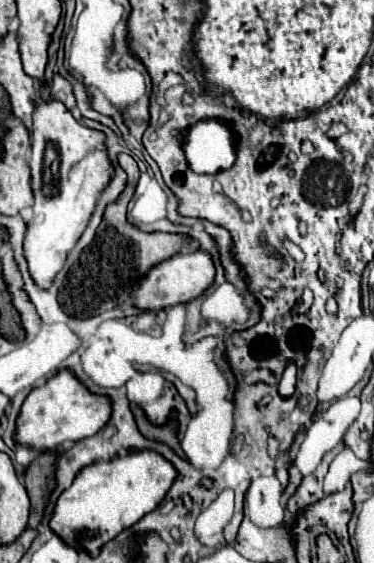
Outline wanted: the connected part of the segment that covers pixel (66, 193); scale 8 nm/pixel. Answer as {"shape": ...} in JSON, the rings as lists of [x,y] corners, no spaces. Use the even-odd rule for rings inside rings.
{"shape":[[[38,99],[32,127],[32,189],[34,189],[34,219],[28,223],[24,239],[24,255],[30,273],[40,287],[48,287],[54,275],[62,269],[66,253],[76,245],[86,229],[98,195],[114,177],[114,165],[106,151],[106,135],[90,129],[74,119],[72,111],[58,99]]]}

